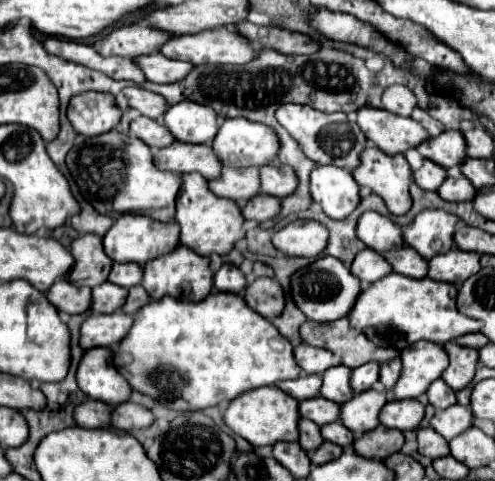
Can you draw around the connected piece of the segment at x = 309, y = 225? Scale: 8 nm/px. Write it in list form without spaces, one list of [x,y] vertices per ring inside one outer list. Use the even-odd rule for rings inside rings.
[[[294,221],[274,233],[274,247],[288,257],[316,259],[328,243],[328,231],[318,221]]]

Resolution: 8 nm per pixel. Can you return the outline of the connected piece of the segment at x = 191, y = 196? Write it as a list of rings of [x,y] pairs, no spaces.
[[[188,173],[182,179],[184,179],[184,185],[182,185],[178,201],[176,201],[176,223],[182,229],[180,243],[190,247],[198,255],[212,255],[212,253],[226,255],[226,253],[230,253],[234,243],[244,239],[244,235],[246,235],[244,217],[242,217],[240,207],[230,199],[216,197],[206,187],[208,181],[198,173]]]

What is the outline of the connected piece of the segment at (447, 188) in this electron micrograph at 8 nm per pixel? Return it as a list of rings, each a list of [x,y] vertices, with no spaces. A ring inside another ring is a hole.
[[[462,175],[462,179],[454,179],[454,177],[448,177],[440,189],[438,189],[440,197],[446,199],[446,201],[472,201],[474,195],[476,195],[476,189],[474,185]]]

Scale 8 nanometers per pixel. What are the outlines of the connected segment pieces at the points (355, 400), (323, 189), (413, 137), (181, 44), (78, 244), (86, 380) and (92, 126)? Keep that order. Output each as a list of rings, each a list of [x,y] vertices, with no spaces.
[[[364,391],[346,401],[340,409],[340,421],[354,433],[366,433],[378,427],[378,411],[386,403],[386,391]]]
[[[322,165],[312,171],[310,193],[332,219],[348,217],[360,199],[360,187],[354,183],[352,173],[334,165]]]
[[[362,107],[358,111],[358,125],[366,139],[374,141],[386,153],[406,153],[430,139],[428,131],[418,121],[394,115],[386,109]]]
[[[210,29],[210,31],[200,31],[194,35],[180,35],[180,37],[172,37],[160,51],[162,55],[166,55],[168,59],[180,59],[180,61],[188,61],[194,65],[202,65],[202,63],[210,63],[210,65],[242,65],[242,63],[250,63],[250,59],[258,57],[258,49],[254,47],[252,41],[248,41],[246,37],[242,37],[236,29]]]
[[[94,233],[80,235],[72,241],[70,253],[74,257],[74,267],[68,273],[68,281],[74,285],[96,287],[108,279],[112,269],[110,257],[102,251],[102,237]]]
[[[106,347],[88,349],[78,365],[76,373],[80,389],[98,401],[108,405],[118,405],[130,399],[132,387],[112,365],[112,351]]]
[[[88,91],[70,101],[68,119],[80,135],[94,137],[112,131],[122,117],[122,109],[116,105],[114,95]]]

